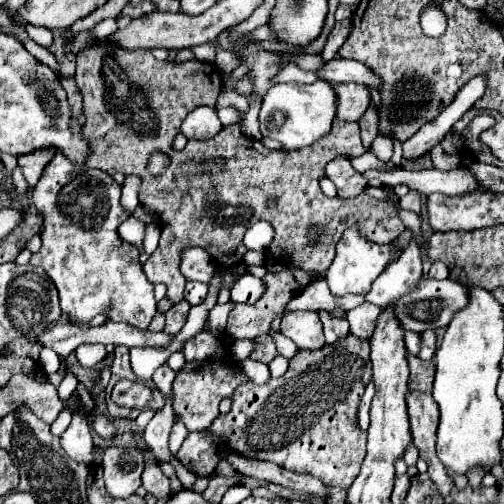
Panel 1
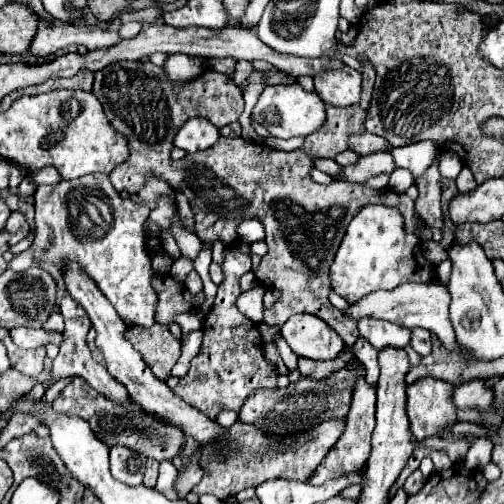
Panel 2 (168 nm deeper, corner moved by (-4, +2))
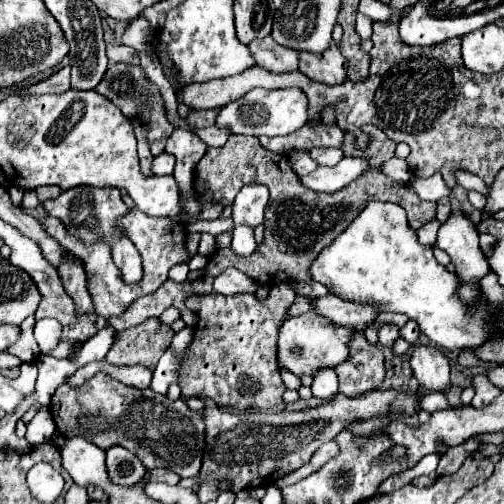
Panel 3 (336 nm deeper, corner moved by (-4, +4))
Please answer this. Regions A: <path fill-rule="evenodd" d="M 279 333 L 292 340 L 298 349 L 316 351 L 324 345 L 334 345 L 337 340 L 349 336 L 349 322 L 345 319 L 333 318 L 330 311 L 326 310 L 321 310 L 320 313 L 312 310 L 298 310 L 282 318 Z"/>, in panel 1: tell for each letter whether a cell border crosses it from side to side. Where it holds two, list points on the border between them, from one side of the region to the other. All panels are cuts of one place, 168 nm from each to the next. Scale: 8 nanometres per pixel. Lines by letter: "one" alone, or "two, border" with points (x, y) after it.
A: two, border (319, 313), (318, 317), (322, 324), (324, 341), (327, 344)

